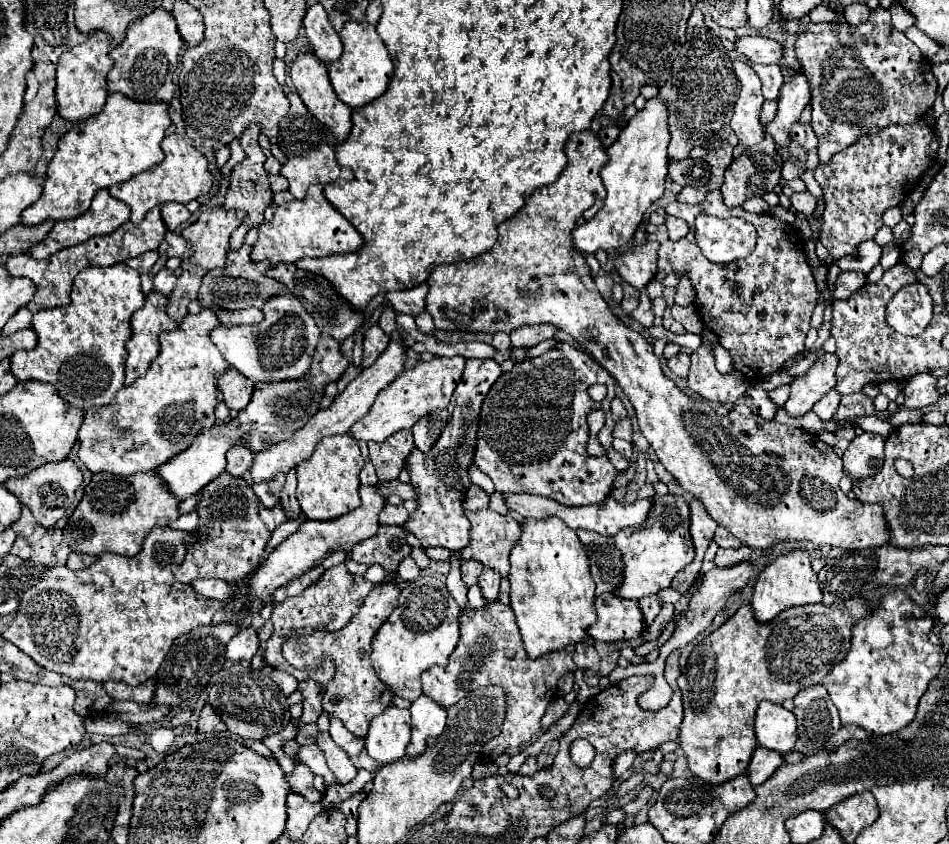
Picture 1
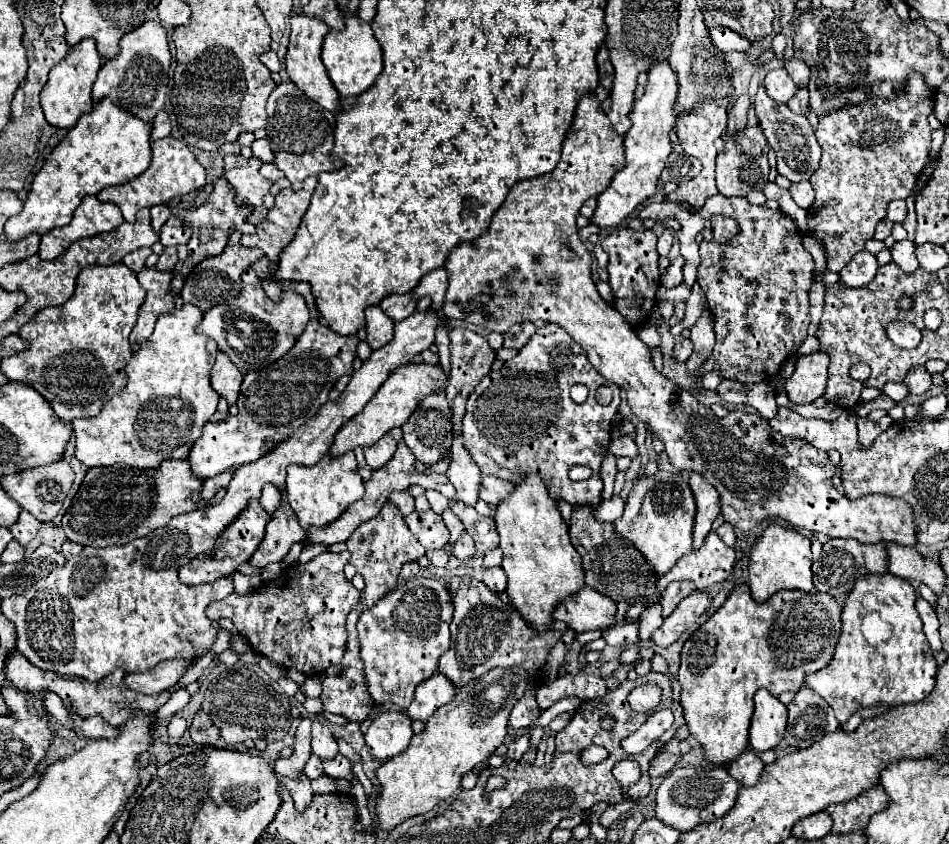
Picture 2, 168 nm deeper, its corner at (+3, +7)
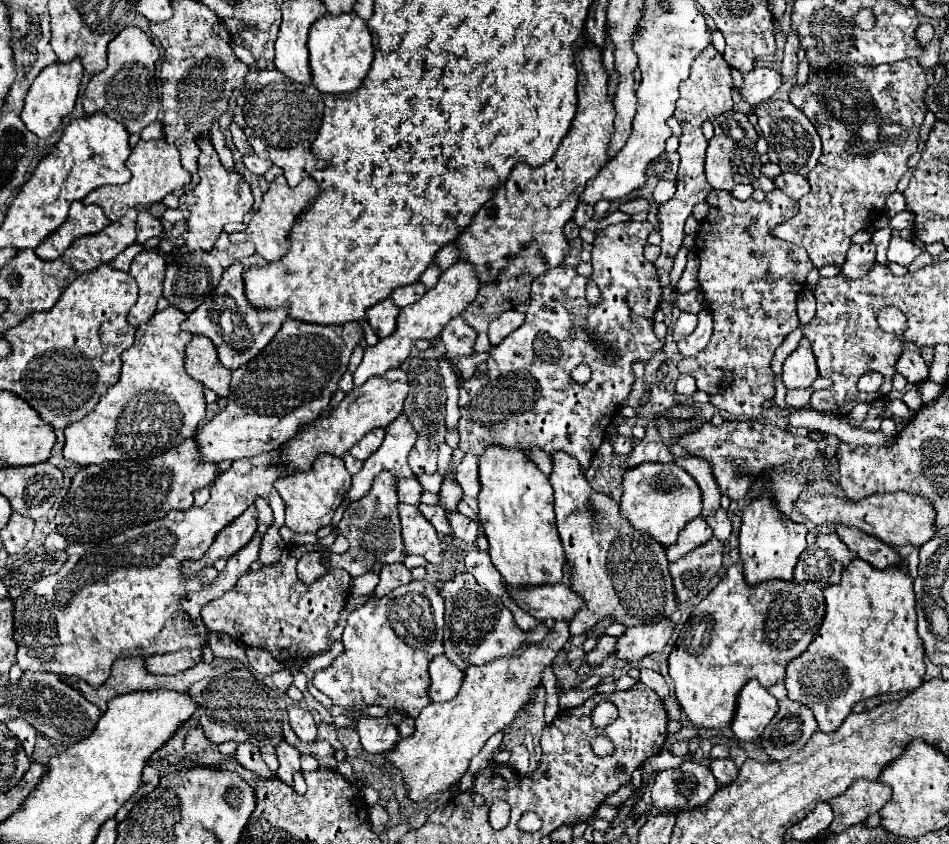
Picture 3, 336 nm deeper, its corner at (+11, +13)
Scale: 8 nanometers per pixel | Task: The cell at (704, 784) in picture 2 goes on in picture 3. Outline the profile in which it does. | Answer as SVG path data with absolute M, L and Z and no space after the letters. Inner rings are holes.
M683 762L677 768L655 776L651 798L659 812L695 810L705 806L719 790L713 772L697 762Z

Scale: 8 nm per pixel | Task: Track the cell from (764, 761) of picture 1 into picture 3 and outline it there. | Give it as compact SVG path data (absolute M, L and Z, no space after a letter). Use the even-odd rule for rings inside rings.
M713 758L709 768L713 770L713 776L717 778L719 786L727 786L733 780L737 780L737 776L739 776L739 768L735 766L735 762L731 758Z

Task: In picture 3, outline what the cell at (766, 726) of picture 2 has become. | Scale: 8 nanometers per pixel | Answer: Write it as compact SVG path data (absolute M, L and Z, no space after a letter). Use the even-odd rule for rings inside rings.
M749 680L739 692L735 718L731 722L733 734L741 742L753 742L765 730L765 724L773 720L777 712L777 700L757 680Z

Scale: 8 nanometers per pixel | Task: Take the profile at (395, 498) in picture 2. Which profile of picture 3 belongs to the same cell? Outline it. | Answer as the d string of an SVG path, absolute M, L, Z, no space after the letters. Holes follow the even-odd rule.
M399 478L397 480L397 494L399 494L399 502L405 504L419 504L419 498L423 494L423 488L419 486L417 478Z

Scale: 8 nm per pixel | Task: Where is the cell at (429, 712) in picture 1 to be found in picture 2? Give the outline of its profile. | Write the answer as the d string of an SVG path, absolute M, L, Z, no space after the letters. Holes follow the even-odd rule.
M435 672L429 680L417 686L415 700L407 708L407 714L413 720L427 720L437 712L439 706L445 706L449 700L453 700L457 694L457 686L449 682L449 678L443 678L443 674Z

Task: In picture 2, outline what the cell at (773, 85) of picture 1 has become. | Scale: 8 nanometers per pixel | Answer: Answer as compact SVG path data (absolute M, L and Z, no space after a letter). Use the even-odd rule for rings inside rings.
M763 84L759 86L759 92L755 96L753 106L755 106L757 118L761 122L763 134L765 134L769 146L773 148L773 152L777 156L777 170L779 170L779 174L787 176L791 182L809 180L811 174L819 168L819 160L821 160L821 146L817 144L815 130L811 126L811 122L803 114L793 114L793 110L789 110L787 104L773 102L765 94Z

